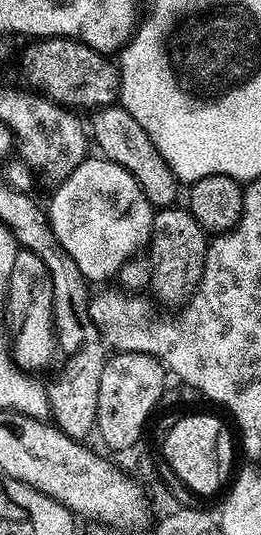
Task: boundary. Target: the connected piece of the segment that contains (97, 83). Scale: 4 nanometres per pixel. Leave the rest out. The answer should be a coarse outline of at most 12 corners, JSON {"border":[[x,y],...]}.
{"border":[[76,39],[24,51],[31,86],[69,109],[120,98],[120,68]]}

